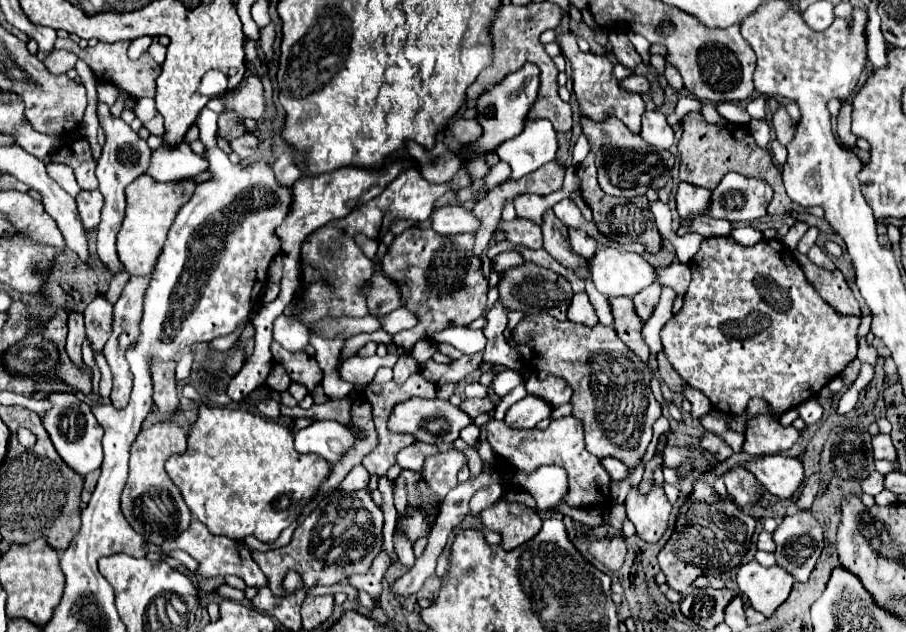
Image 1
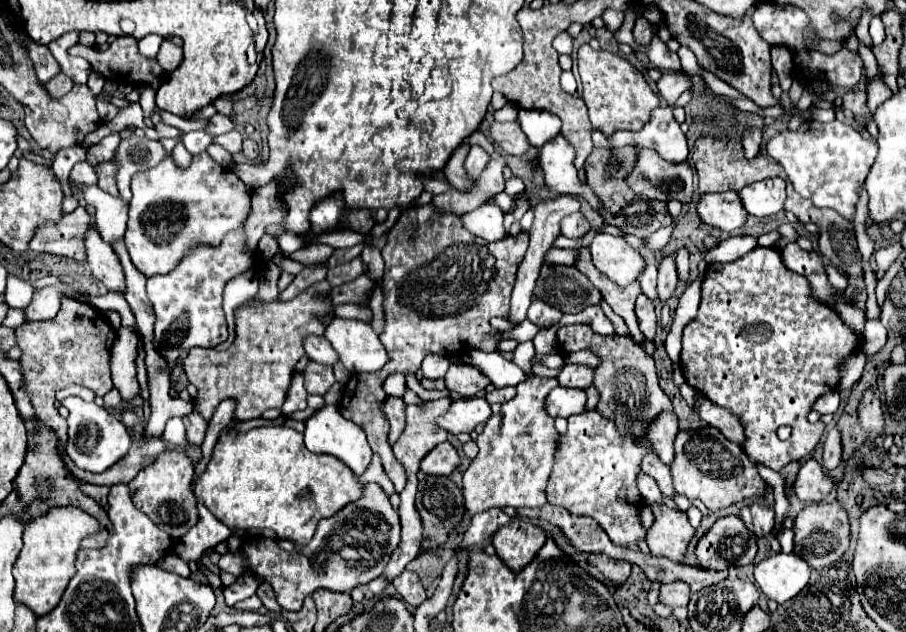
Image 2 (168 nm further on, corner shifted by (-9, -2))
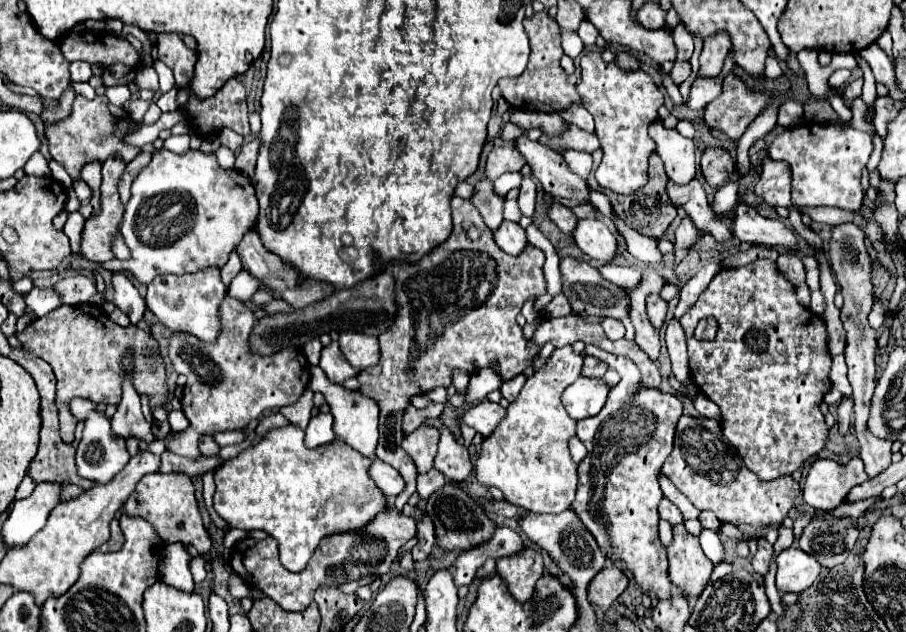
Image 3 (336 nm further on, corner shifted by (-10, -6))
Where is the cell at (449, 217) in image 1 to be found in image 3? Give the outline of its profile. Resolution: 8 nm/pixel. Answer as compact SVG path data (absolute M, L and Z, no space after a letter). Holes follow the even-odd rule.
M503 222L499 230L493 232L493 238L497 246L501 246L501 250L505 250L511 256L519 256L527 246L525 230L515 222Z

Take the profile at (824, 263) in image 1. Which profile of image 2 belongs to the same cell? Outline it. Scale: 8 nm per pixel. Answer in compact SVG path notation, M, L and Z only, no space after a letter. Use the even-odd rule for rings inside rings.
M826 264L826 274L828 274L830 284L832 284L836 290L844 290L844 288L846 288L846 280L848 280L848 278L844 278L844 274L842 274L838 268L834 268L832 264Z

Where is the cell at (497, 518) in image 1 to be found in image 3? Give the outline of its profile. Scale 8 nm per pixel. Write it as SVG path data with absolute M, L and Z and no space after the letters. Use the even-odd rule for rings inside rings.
M525 548L517 556L497 560L497 574L509 588L509 594L517 598L517 602L529 602L537 580L543 576L543 560L535 550Z

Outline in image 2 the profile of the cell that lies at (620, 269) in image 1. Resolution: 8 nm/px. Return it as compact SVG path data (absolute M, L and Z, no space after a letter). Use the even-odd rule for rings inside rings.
M598 234L588 246L594 266L616 286L628 286L640 278L646 268L640 252L630 248L624 238Z

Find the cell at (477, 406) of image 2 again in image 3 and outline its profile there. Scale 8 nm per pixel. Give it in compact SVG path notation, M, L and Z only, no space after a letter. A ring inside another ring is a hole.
M483 400L481 404L467 408L467 410L463 412L463 416L459 418L457 424L465 422L467 426L475 428L479 434L483 434L483 436L487 438L489 434L493 434L493 430L495 430L497 424L503 420L503 416L505 416L505 408L503 408L501 404Z

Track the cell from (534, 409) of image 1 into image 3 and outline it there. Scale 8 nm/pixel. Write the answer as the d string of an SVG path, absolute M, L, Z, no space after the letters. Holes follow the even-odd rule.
M577 378L563 394L565 408L571 418L583 420L599 414L609 396L609 384L603 378Z

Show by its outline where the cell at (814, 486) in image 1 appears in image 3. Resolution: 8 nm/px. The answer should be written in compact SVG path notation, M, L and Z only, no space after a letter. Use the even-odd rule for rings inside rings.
M843 396L841 402L839 402L839 406L837 406L837 424L839 424L839 432L841 432L841 434L847 434L851 422L853 422L853 402L851 402L851 398Z

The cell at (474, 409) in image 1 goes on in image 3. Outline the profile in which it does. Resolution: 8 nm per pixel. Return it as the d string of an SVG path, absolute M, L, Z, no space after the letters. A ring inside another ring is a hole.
M519 374L519 376L515 376L513 380L509 380L509 382L505 382L503 386L501 386L501 394L503 394L503 398L505 400L509 400L509 402L513 402L515 398L517 398L517 394L519 394L519 390L523 388L523 384L525 384L525 376L523 374Z

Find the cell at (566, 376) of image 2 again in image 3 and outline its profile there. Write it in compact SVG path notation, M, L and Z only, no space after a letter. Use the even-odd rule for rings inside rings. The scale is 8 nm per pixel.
M585 356L585 364L583 364L583 376L587 378L601 378L607 372L607 364L593 358L593 356Z

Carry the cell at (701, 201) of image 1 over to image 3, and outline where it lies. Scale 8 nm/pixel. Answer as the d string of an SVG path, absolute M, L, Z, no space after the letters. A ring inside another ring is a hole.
M739 200L735 222L735 238L749 244L763 244L769 248L785 248L789 252L799 250L799 240L791 228L787 228L781 220L765 218L757 210L749 208L743 200Z

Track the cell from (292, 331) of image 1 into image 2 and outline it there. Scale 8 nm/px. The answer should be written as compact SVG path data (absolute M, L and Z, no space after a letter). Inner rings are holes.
M308 334L302 344L304 344L304 350L306 350L306 354L308 354L310 360L316 360L320 364L334 364L338 360L336 352L332 350L330 342L324 336Z

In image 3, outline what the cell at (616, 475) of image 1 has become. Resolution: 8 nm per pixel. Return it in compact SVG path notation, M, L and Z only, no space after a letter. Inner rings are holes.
M663 498L661 500L661 518L663 520L667 520L669 524L683 524L683 516L681 516L681 512L677 510L677 506L675 504L671 504L667 498Z

